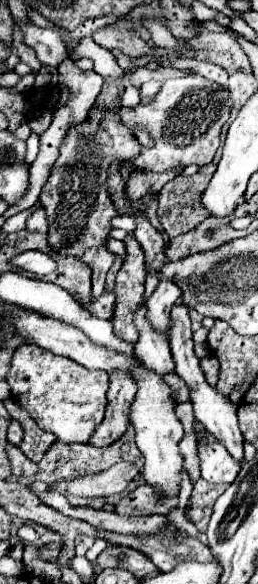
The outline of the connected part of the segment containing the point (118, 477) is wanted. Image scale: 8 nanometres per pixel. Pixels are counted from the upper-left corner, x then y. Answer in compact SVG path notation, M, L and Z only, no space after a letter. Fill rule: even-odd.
M119 462L99 474L59 482L59 486L67 488L67 492L73 492L75 496L85 496L85 498L111 496L111 494L121 494L137 474L139 474L139 468L135 464Z

